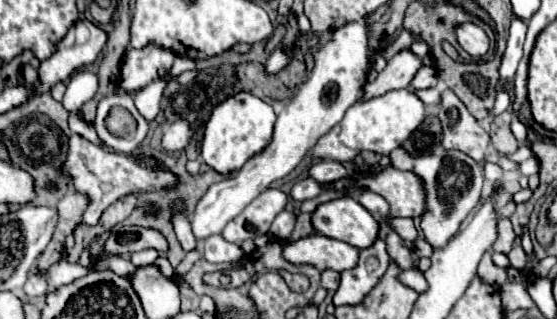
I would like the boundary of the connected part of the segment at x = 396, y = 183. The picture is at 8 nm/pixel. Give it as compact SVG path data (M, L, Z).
M389 165L385 171L381 171L373 177L365 177L361 181L341 179L331 185L325 185L325 189L329 189L329 187L341 189L341 187L349 187L349 185L365 185L367 189L383 195L387 199L387 203L391 205L393 217L419 219L423 215L427 191L423 189L423 181L417 173L411 173L411 171L403 173Z

